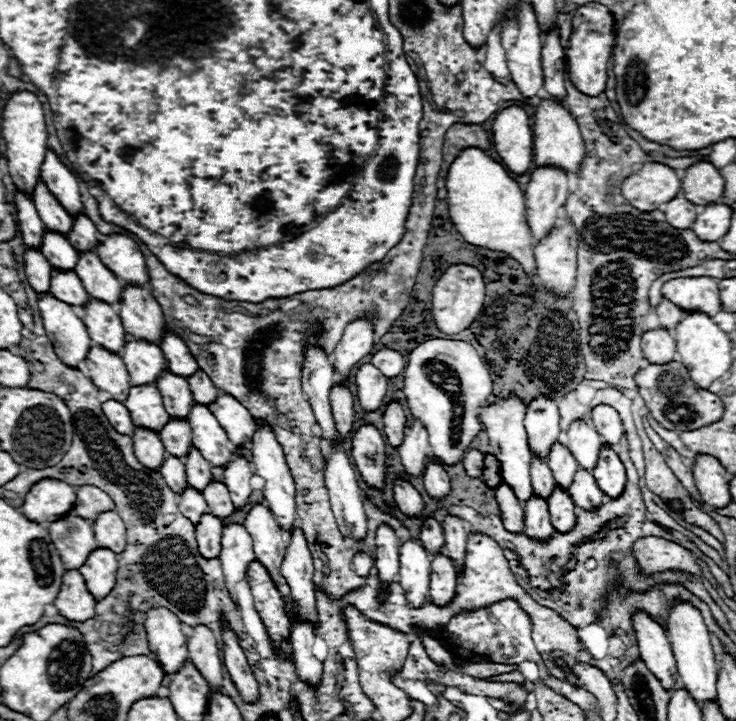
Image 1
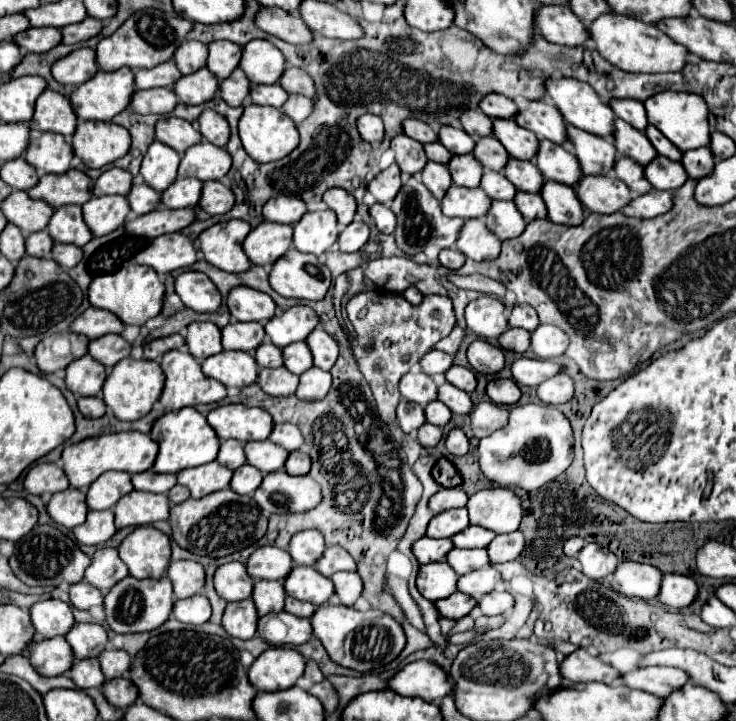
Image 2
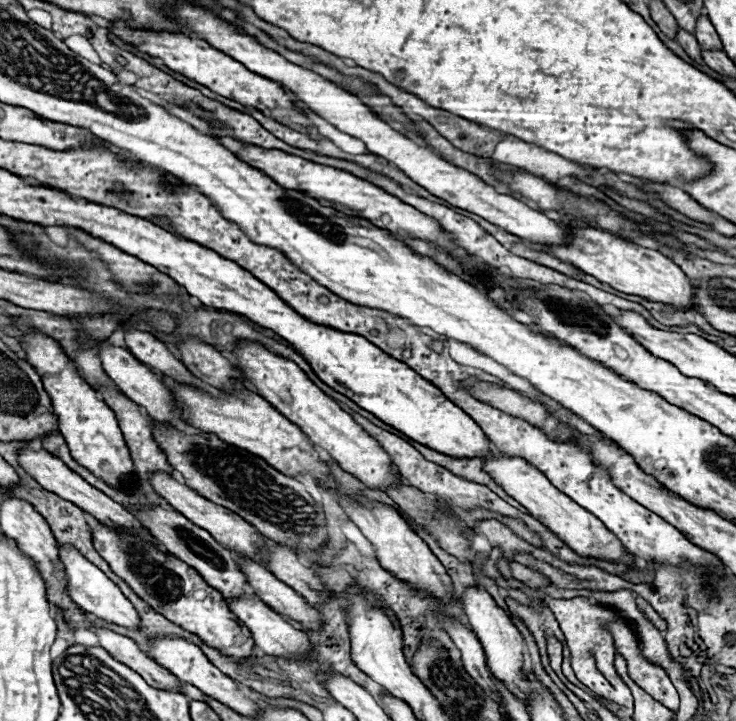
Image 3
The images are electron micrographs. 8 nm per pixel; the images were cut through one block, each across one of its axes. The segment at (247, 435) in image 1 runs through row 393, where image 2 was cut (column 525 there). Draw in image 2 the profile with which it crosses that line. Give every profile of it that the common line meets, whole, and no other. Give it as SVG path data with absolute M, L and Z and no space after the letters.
M492 200L490 212L486 214L486 226L500 238L516 238L518 234L522 234L526 222L522 218L522 214L518 212L518 208L514 206L514 202L506 202L506 200Z

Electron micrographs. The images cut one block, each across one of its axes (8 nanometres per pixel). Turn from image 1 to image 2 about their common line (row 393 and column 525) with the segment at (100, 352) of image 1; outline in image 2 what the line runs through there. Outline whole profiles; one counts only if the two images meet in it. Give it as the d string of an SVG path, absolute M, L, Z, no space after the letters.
M532 100L530 108L520 110L518 116L514 116L514 122L518 126L534 132L538 138L546 138L554 144L566 142L562 114L544 100Z

